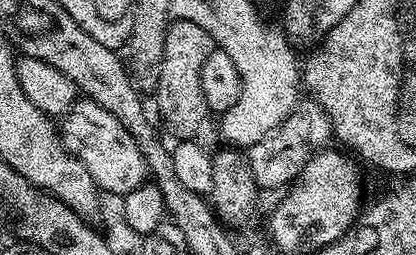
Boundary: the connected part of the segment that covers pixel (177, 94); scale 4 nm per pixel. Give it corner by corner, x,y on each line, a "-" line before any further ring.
182,18
170,21
167,40
163,48
163,68
159,72
157,89
157,110
165,121
165,126
177,140
196,139
205,118
210,117
207,104
203,100
203,88
199,84
199,72
203,68
203,60
211,56
214,50
213,38
199,24
191,24
191,20

